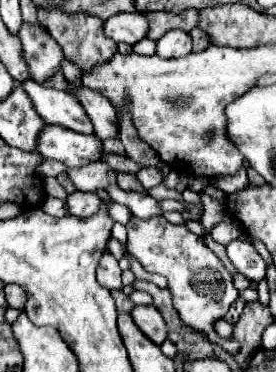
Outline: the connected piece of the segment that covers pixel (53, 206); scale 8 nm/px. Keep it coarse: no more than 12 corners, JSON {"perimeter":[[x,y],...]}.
{"perimeter":[[48,197],[42,209],[52,217],[66,215],[64,201]]}

